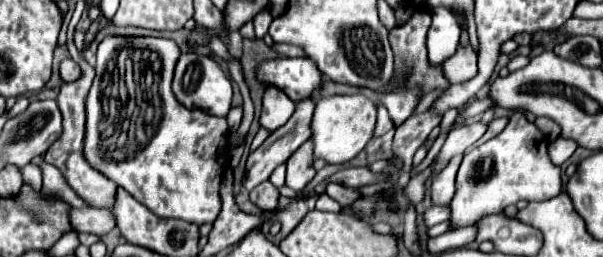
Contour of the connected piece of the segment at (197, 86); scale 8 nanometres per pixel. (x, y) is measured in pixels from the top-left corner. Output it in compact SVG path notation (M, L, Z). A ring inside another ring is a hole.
M199 52L181 54L181 58L175 66L173 92L179 98L179 102L185 104L187 108L201 108L215 116L227 116L227 112L231 110L233 84L231 84L231 78L223 72L223 68L219 66L219 62L213 56L205 56Z

